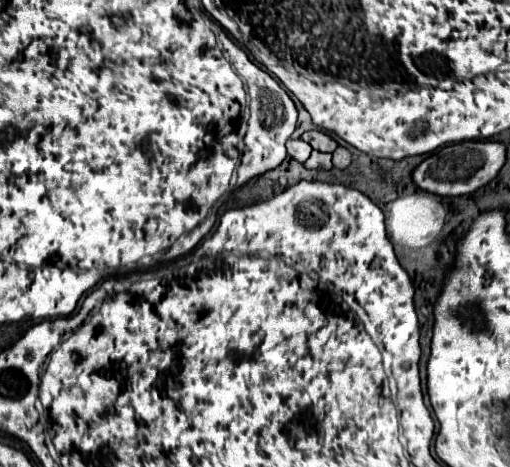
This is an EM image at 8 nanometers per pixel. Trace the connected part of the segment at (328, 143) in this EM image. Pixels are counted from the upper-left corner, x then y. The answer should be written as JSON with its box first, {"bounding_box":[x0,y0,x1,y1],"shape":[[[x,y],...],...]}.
{"bounding_box":[301,130,337,152],"shape":[[[321,130],[305,132],[301,138],[303,138],[307,144],[311,144],[315,150],[319,150],[319,152],[333,152],[333,150],[337,148],[337,142],[335,142],[329,134],[325,134],[325,132],[321,132]]]}

